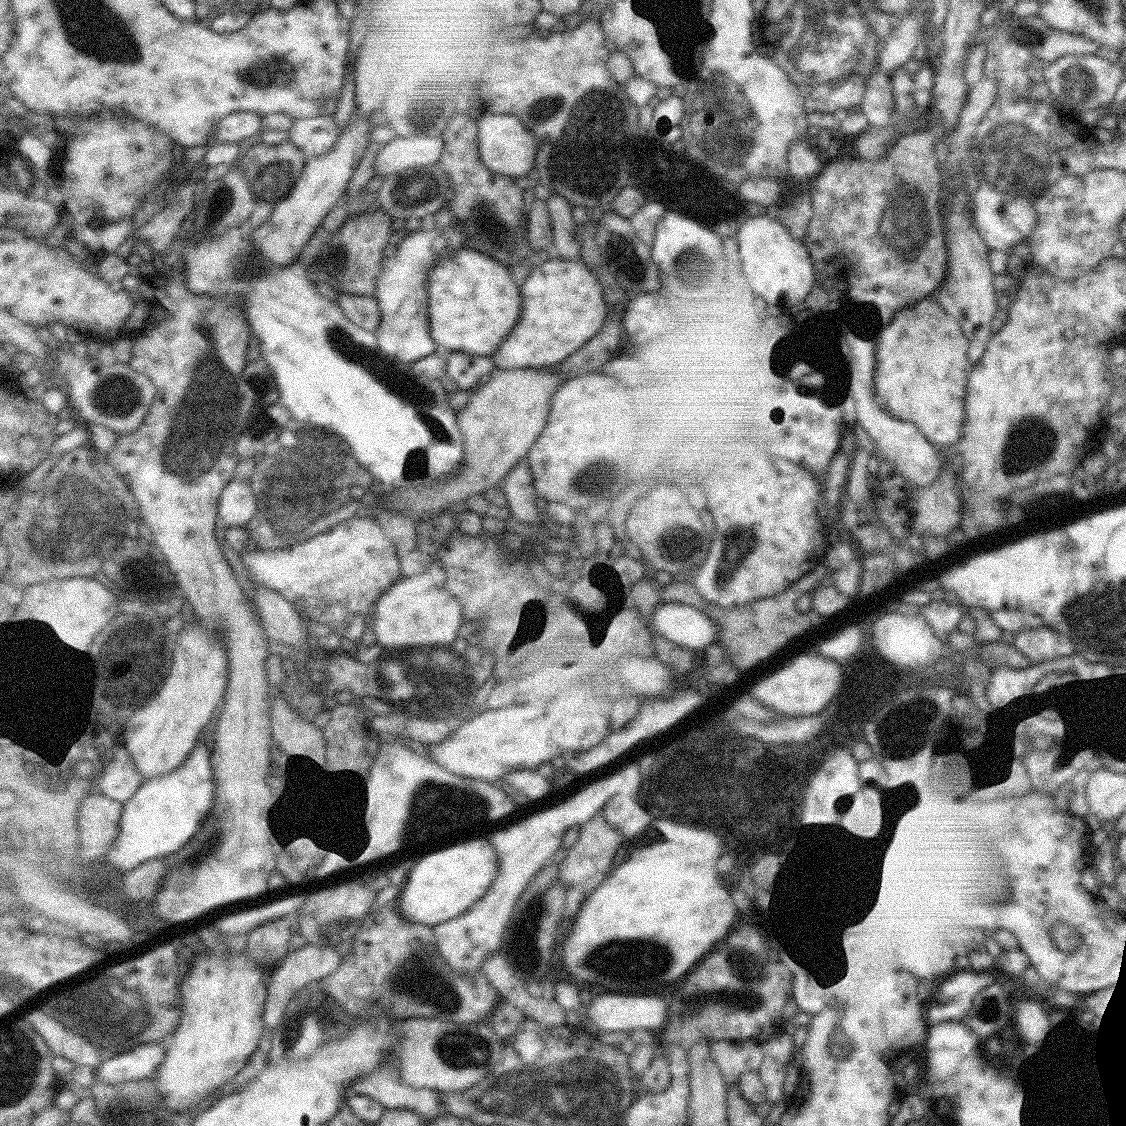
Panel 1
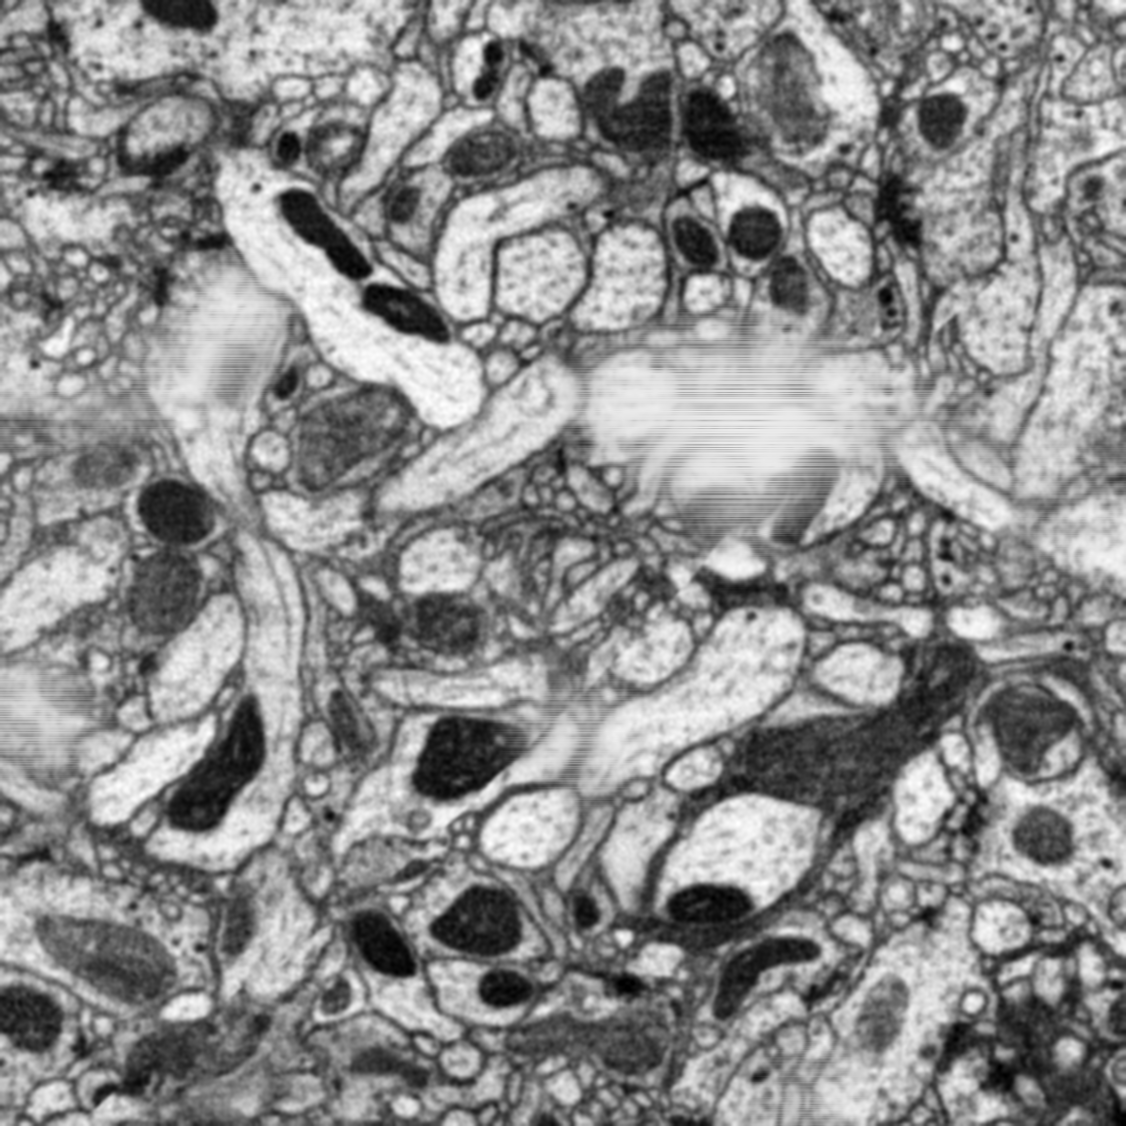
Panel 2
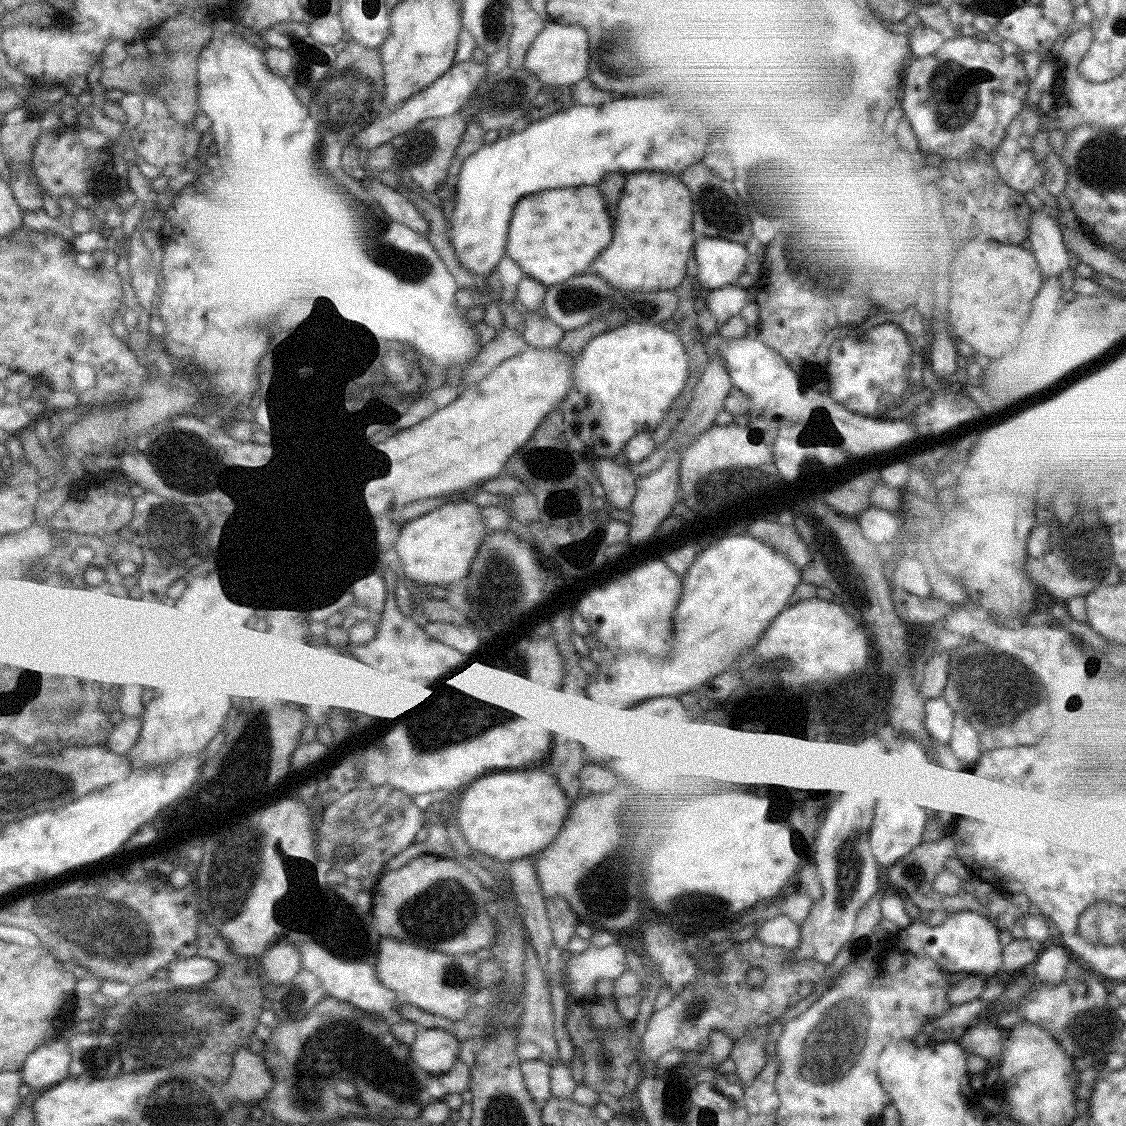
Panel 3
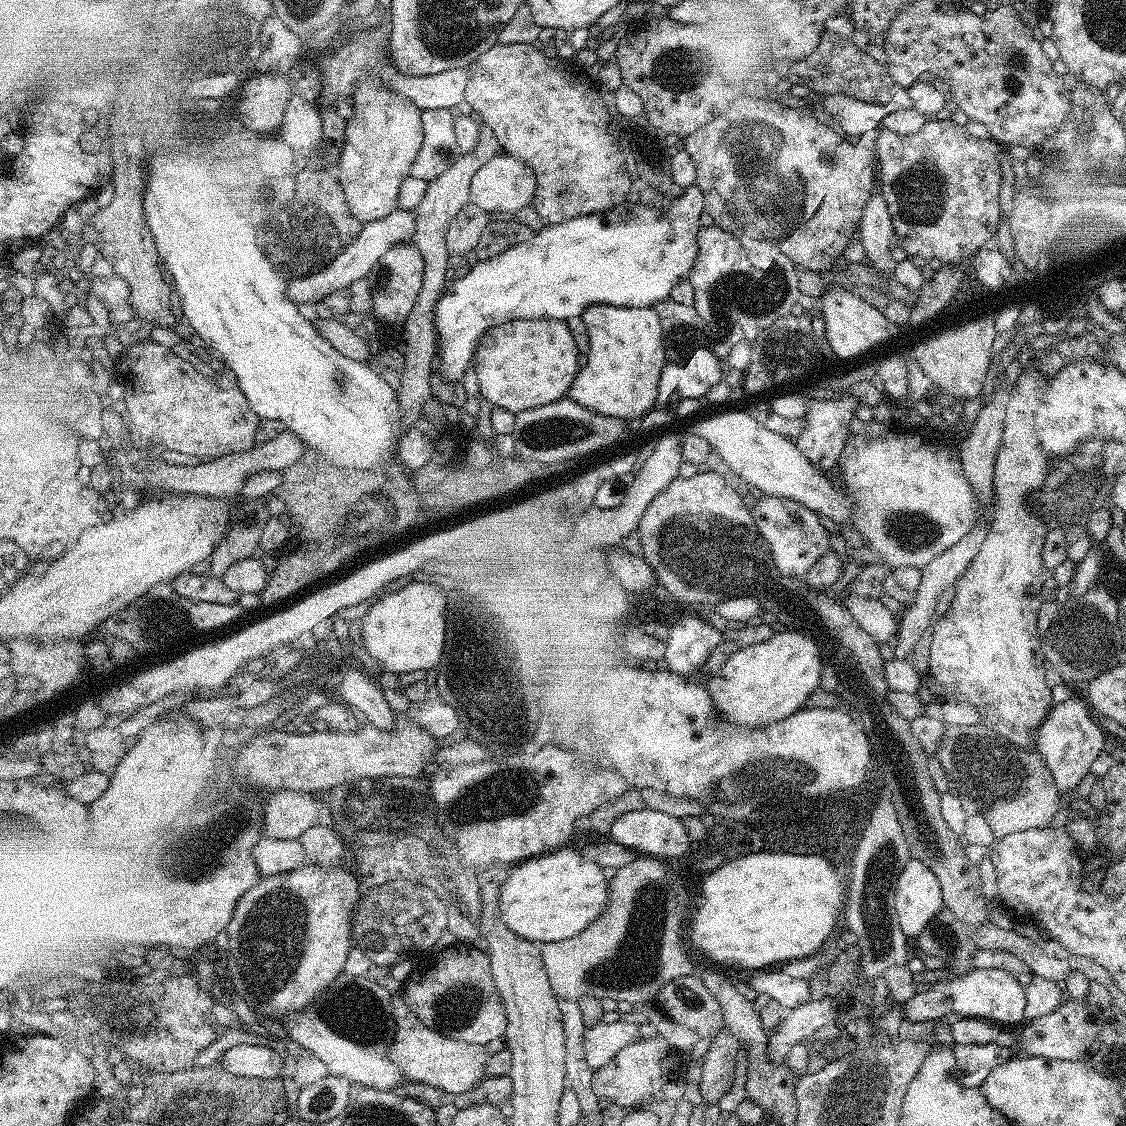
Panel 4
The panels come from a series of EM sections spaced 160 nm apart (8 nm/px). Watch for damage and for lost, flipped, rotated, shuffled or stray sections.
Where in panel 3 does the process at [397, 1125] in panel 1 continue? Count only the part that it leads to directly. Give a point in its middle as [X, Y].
[436, 1051]

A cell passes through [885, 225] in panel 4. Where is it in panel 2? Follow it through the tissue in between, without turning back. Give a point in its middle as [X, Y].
[906, 273]

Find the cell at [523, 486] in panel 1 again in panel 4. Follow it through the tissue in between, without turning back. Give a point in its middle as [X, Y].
[594, 570]

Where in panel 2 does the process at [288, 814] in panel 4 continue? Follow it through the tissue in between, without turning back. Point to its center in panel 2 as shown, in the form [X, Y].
[319, 748]

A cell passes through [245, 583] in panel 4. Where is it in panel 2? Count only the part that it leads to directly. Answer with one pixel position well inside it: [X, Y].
[271, 451]

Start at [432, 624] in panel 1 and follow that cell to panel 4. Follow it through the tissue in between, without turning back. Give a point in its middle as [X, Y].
[409, 631]

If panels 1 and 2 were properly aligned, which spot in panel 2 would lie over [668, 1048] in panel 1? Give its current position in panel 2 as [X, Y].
[723, 997]

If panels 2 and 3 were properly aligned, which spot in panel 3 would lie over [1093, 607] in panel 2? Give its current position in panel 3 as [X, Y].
[1067, 570]

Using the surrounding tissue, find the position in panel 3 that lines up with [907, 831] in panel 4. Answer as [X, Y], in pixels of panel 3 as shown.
[899, 735]

